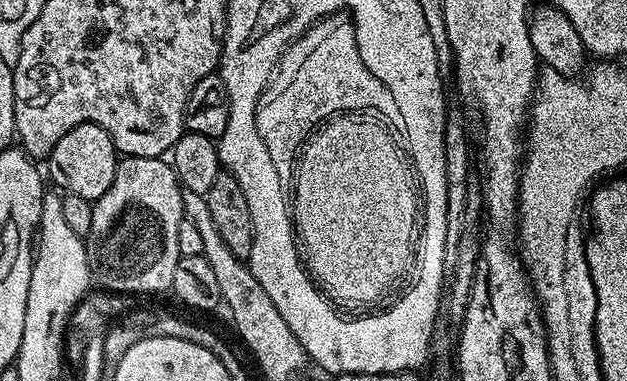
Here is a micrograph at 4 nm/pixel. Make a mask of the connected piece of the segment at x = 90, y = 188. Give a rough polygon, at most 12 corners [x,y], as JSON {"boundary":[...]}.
{"boundary":[[84,122],[47,159],[58,191],[94,203],[111,188],[119,151]]}

